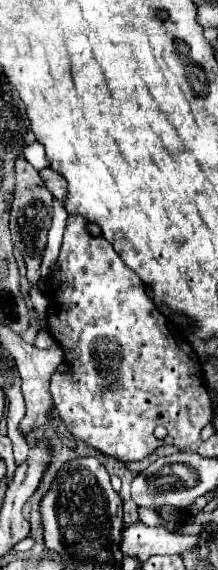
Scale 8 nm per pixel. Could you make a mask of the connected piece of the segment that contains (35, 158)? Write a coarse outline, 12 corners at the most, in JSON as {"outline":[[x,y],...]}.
{"outline":[[39,142],[23,150],[37,170],[45,168],[45,148]]}

